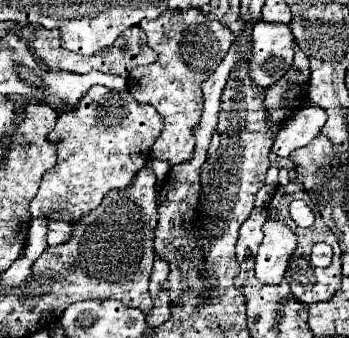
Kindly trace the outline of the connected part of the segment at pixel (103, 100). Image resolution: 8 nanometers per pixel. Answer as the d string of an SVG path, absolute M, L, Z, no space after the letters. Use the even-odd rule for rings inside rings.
M92 86L78 110L58 116L48 140L56 144L56 166L42 178L40 190L30 202L32 218L76 222L94 210L110 190L130 186L134 174L146 164L154 138L162 132L162 120L148 104L132 98L128 88L108 90Z

